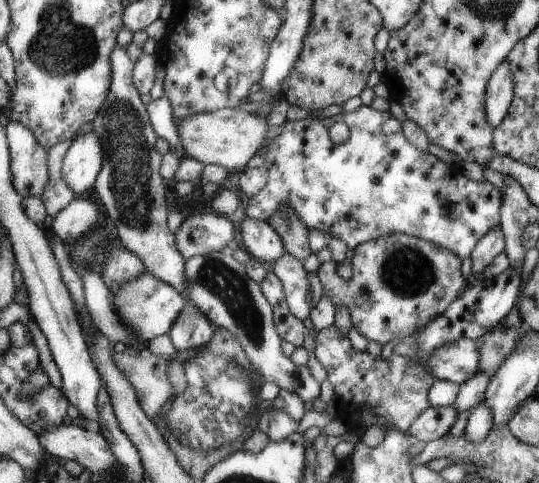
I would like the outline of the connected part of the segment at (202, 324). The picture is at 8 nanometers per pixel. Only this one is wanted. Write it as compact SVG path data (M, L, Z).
M192 303L180 308L167 332L175 350L188 350L204 346L213 333L212 324L205 314Z

